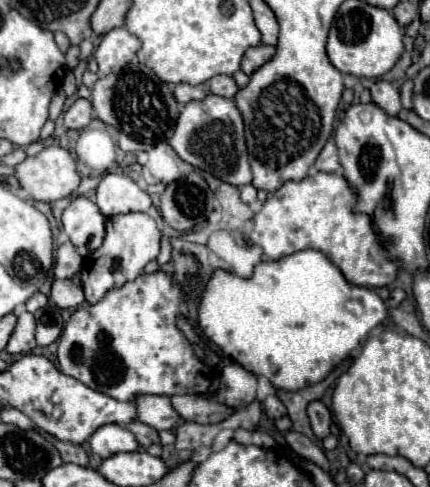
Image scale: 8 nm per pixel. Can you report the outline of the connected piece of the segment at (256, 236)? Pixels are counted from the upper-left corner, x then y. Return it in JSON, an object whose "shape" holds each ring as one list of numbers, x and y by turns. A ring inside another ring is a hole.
{"shape":[[318,172,300,182,286,182,276,190,252,218,248,244,260,246,266,260,280,260,300,250,318,250,326,254,344,278,354,286,386,286,396,278,398,264,390,262,378,242,378,234,368,214,354,214,354,190,344,176]]}

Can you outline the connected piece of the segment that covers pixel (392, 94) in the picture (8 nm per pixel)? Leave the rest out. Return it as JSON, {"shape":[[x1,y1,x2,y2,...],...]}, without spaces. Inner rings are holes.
{"shape":[[378,80,370,86,372,92,372,102,380,106,388,116,396,116,402,110,400,104,400,92,386,80]]}

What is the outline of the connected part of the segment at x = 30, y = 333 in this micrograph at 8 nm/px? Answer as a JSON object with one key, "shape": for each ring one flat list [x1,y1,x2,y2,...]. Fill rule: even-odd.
{"shape":[[18,312,18,322,16,328,8,340,6,352,10,354,26,354,36,348,36,338,34,338,34,316,30,312]]}

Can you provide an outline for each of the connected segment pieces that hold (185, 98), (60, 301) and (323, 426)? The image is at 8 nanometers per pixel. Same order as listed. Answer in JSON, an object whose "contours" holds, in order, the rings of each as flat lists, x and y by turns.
{"contours":[[[182,82,182,84,176,84,176,88,174,88,174,98,176,98,180,104,192,102,192,100,204,100,208,94,210,94,208,84,190,86,190,84,184,84,184,82]],[[54,280,50,298,58,308,74,308,84,302,82,288,70,280]],[[314,400,308,404,308,418,310,418,312,430,318,438,326,438,330,434,332,416,330,416,330,410,320,400]]]}

